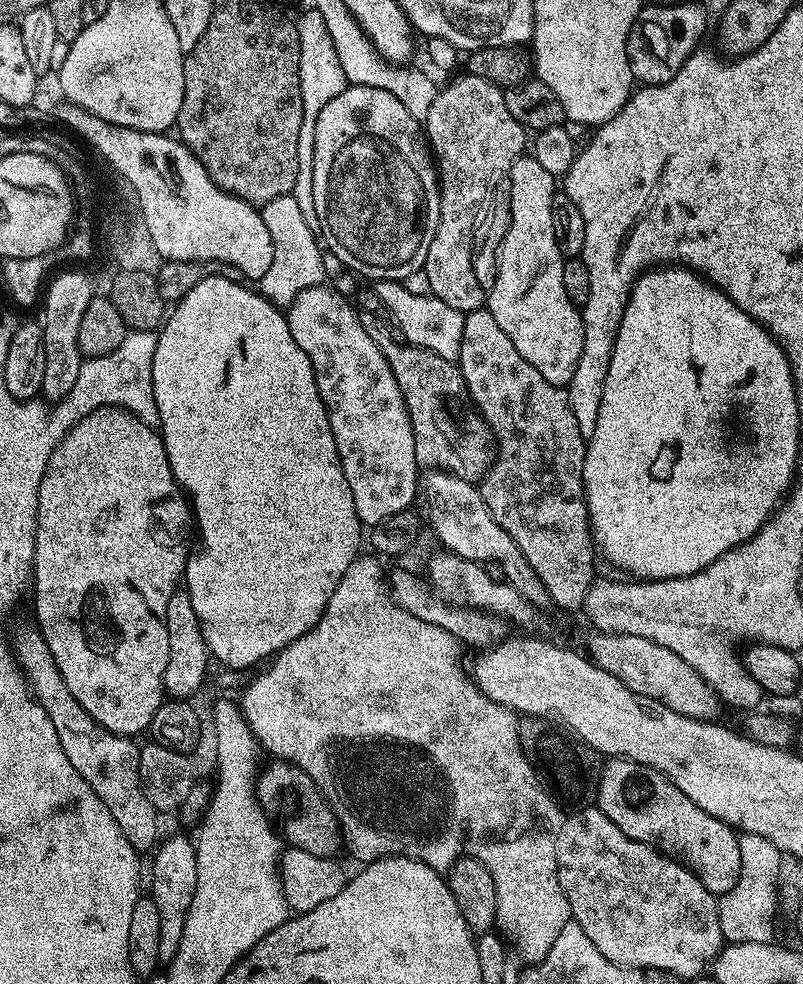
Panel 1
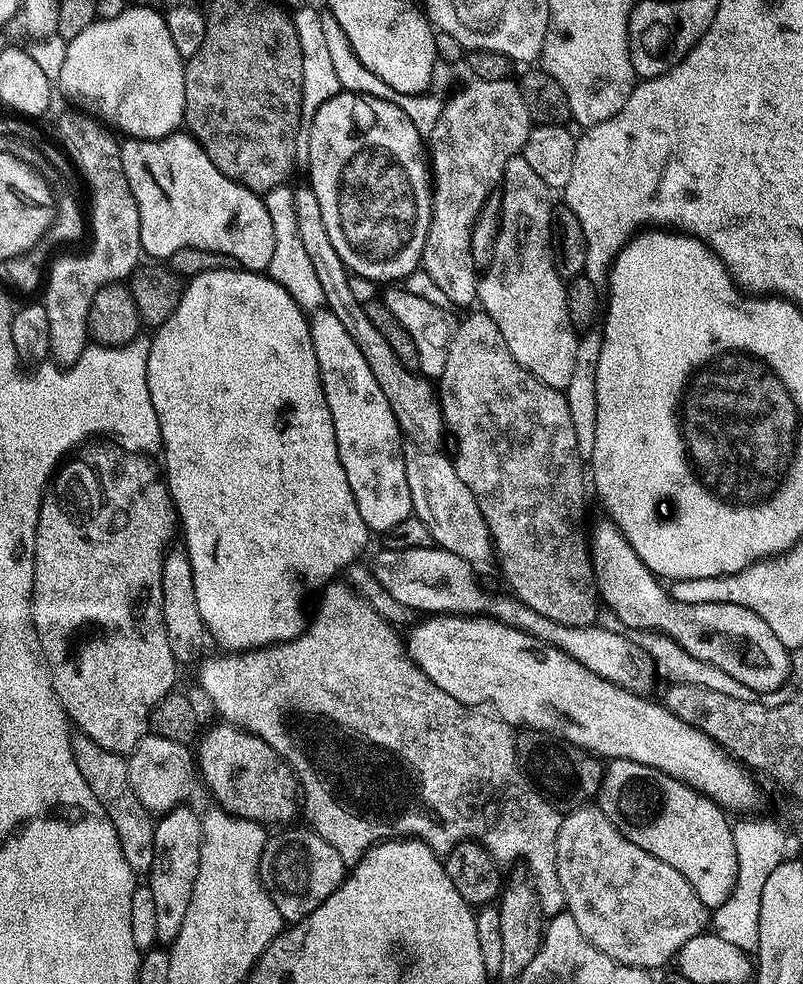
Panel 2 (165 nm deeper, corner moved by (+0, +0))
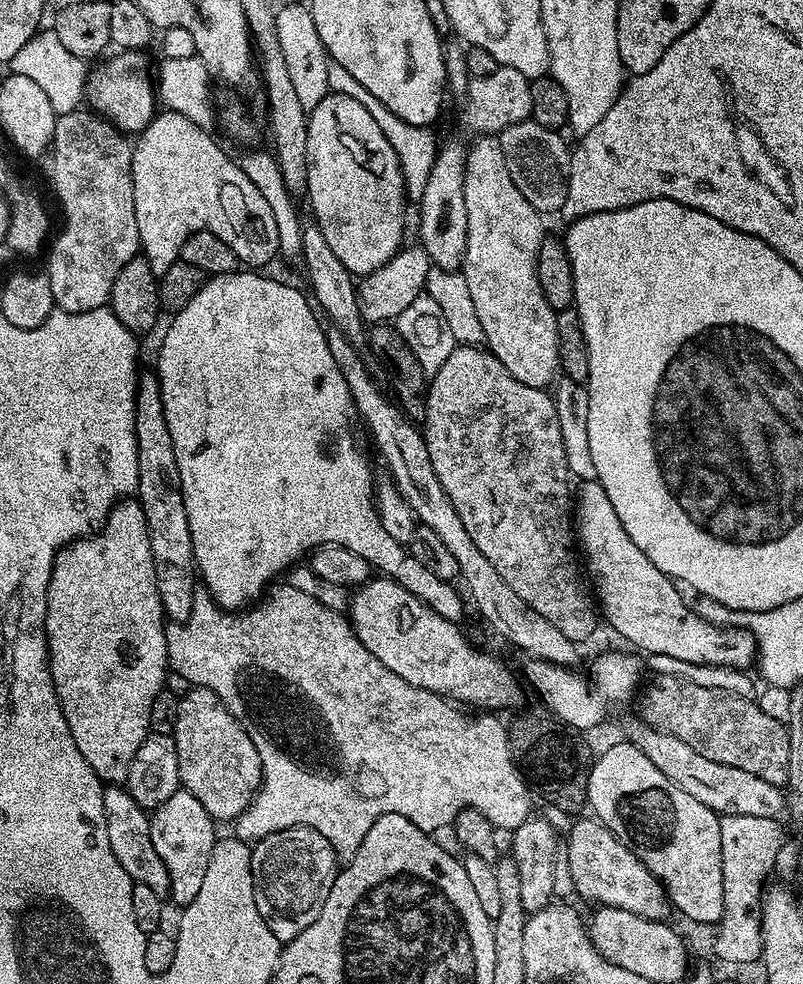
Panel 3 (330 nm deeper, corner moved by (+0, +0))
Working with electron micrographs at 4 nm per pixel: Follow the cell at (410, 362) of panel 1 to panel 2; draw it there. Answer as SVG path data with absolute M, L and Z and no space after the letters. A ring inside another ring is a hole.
M311 186L303 187L292 188L294 219L298 222L298 238L302 238L302 246L307 256L310 257L310 262L314 266L314 274L322 286L327 311L332 312L334 318L338 318L338 322L342 322L346 334L350 334L358 350L362 350L362 358L366 358L382 394L386 394L386 402L390 402L390 410L394 410L394 418L398 422L401 433L413 444L439 445L440 435L445 435L446 429L444 420L440 417L440 402L434 391L433 381L402 367L398 362L398 354L390 350L386 338L382 338L382 334L374 330L370 318L366 318L364 305L358 302L358 298L354 298L350 290L353 277L348 267L342 262L342 258L338 258L338 250L334 250L334 242L330 242L330 233L327 232L324 219L322 219L318 198L314 198L314 190Z

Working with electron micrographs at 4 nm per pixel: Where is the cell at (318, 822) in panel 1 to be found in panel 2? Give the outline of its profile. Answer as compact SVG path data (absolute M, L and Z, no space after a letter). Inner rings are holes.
M227 722L219 723L205 732L203 729L194 748L199 779L217 800L215 803L231 816L253 820L263 826L290 819L298 810L298 800L294 798L297 783L292 769L253 732Z

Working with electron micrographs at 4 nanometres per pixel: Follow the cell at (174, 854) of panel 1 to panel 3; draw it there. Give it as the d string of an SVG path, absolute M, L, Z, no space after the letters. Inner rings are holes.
M183 790L170 794L162 806L151 809L150 839L154 841L154 850L158 850L158 858L166 866L166 874L170 876L170 900L178 906L185 906L194 902L205 881L206 868L209 865L211 851L218 839L217 821L194 798L194 794Z

